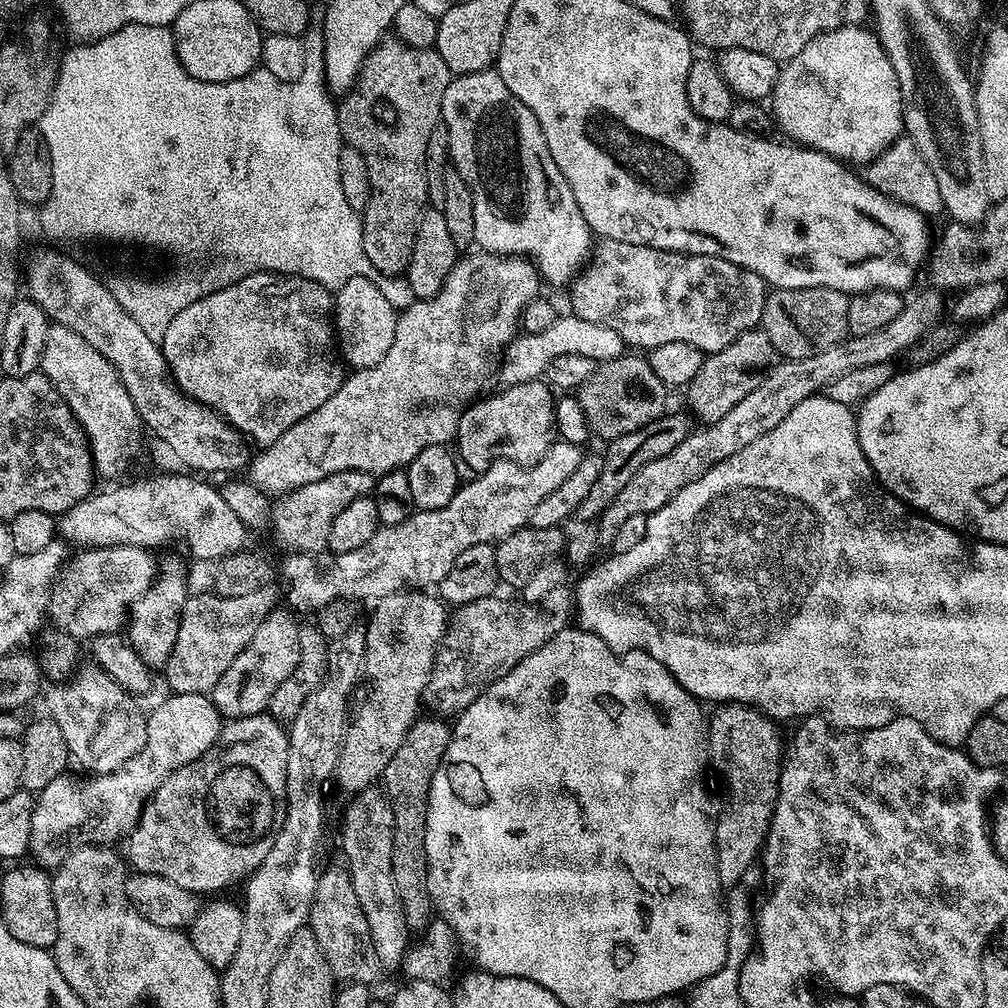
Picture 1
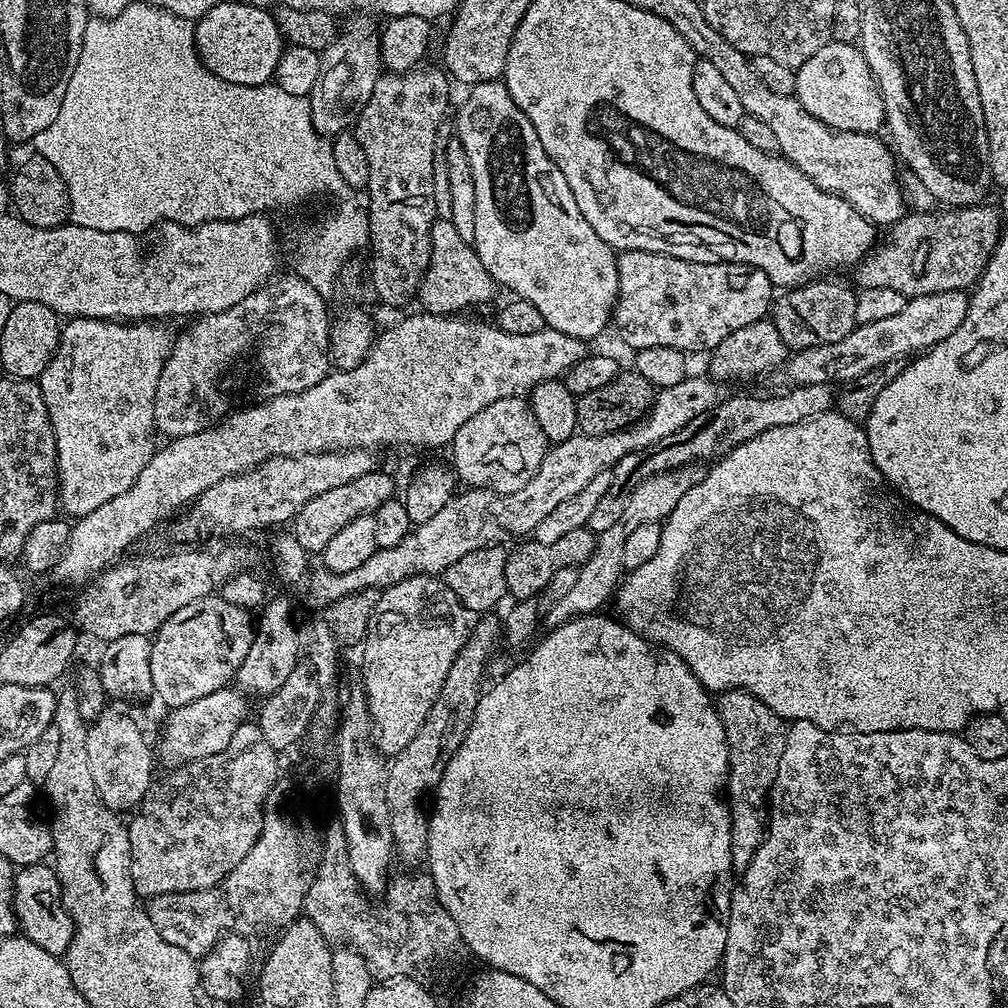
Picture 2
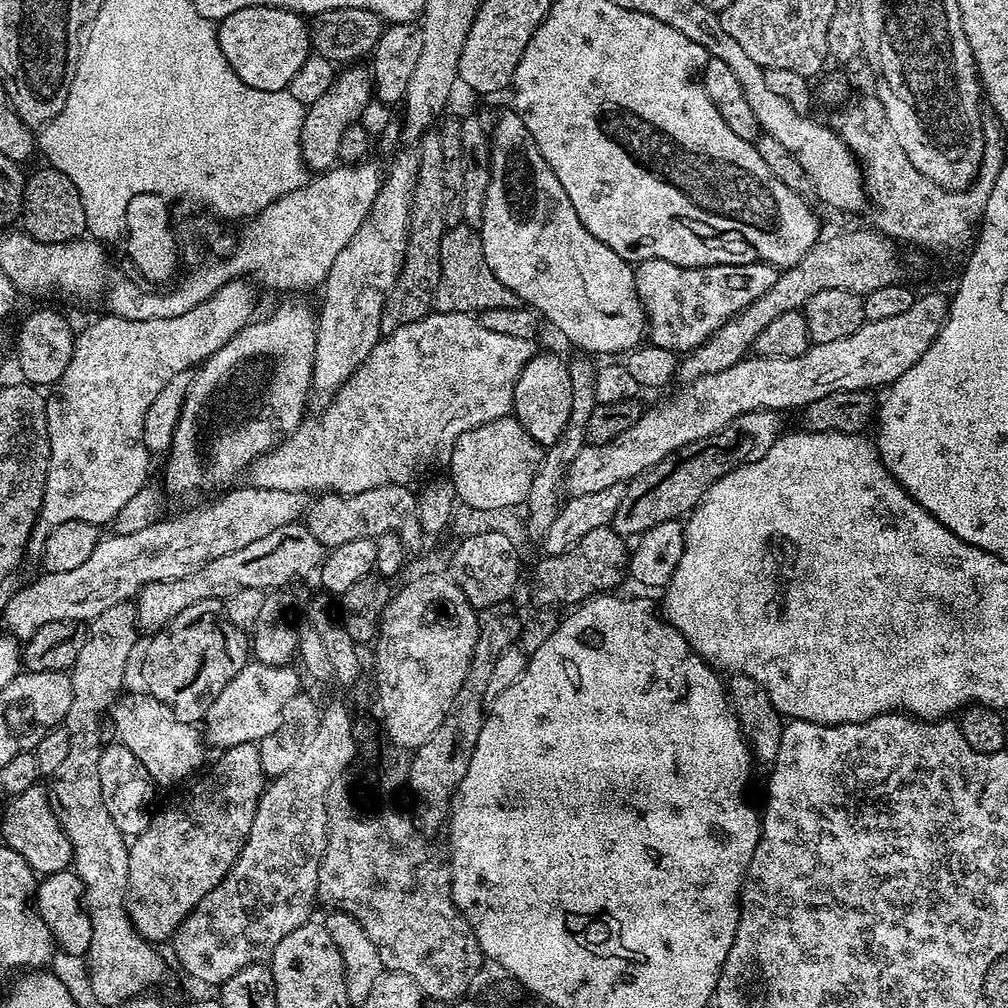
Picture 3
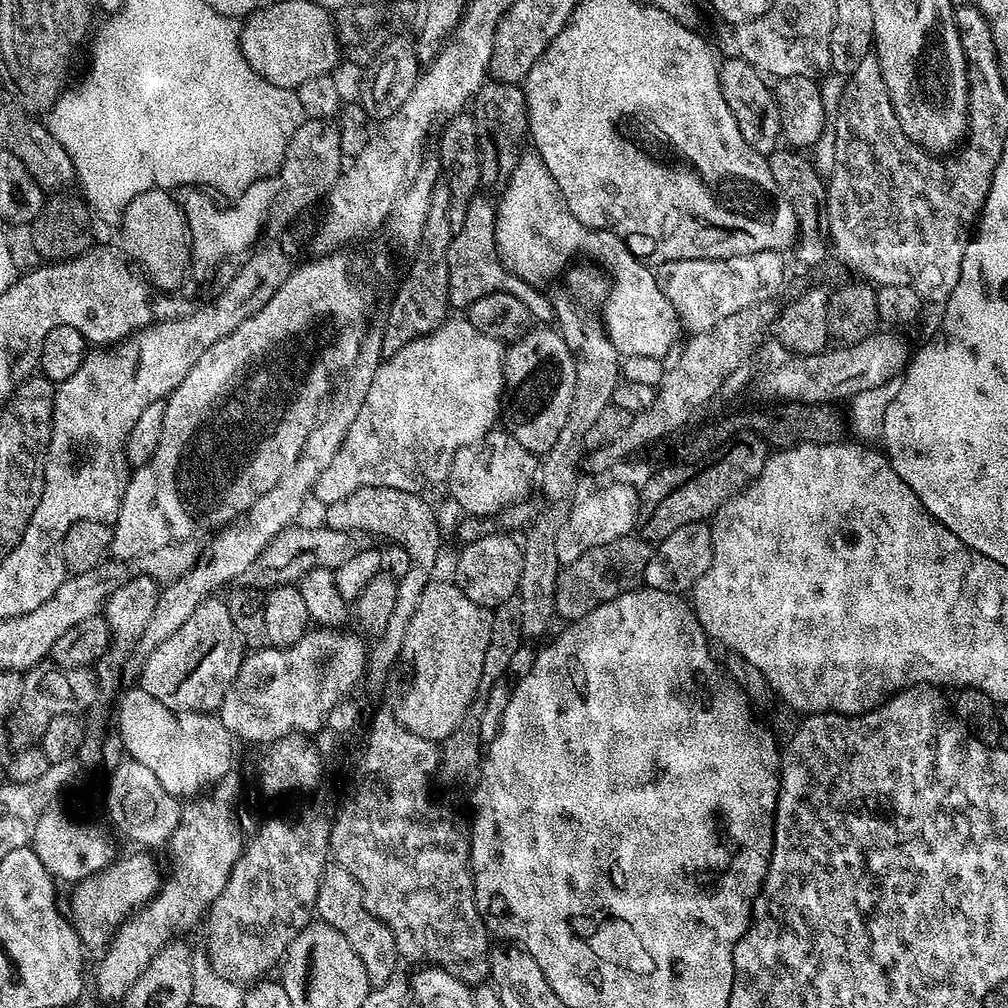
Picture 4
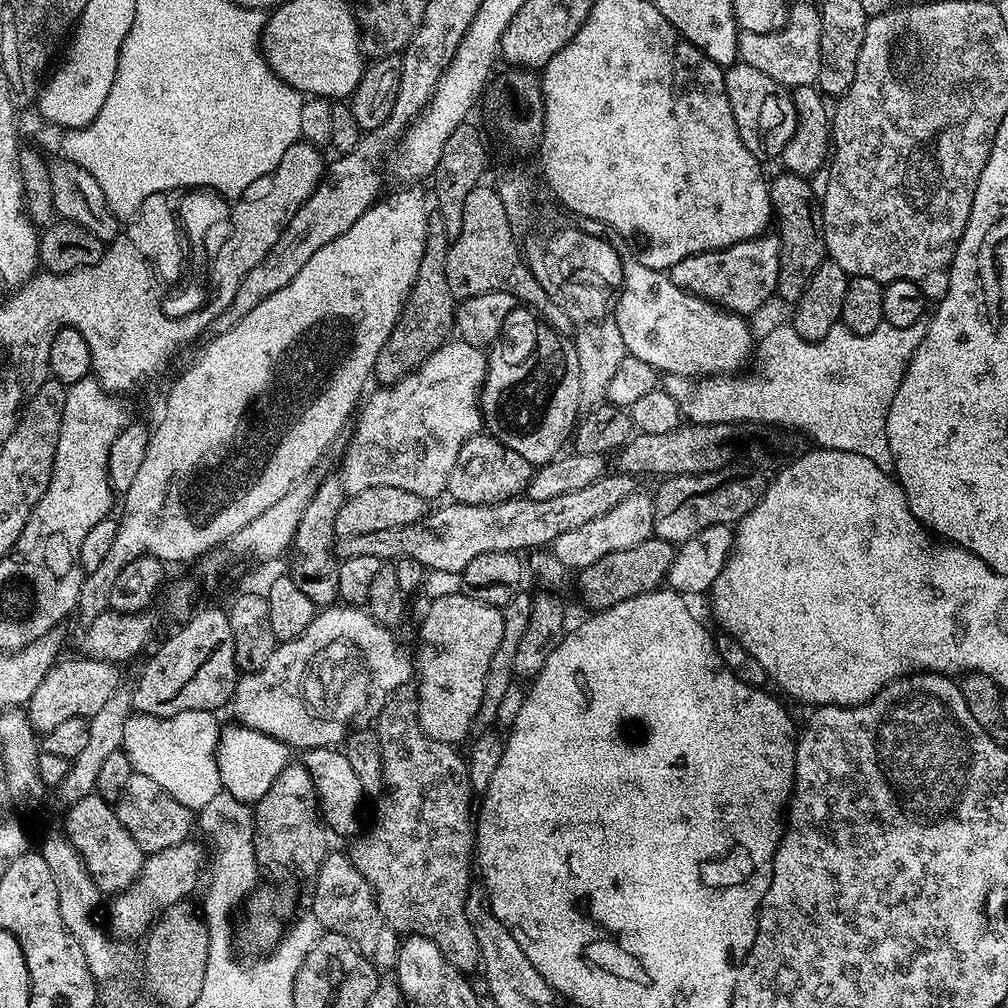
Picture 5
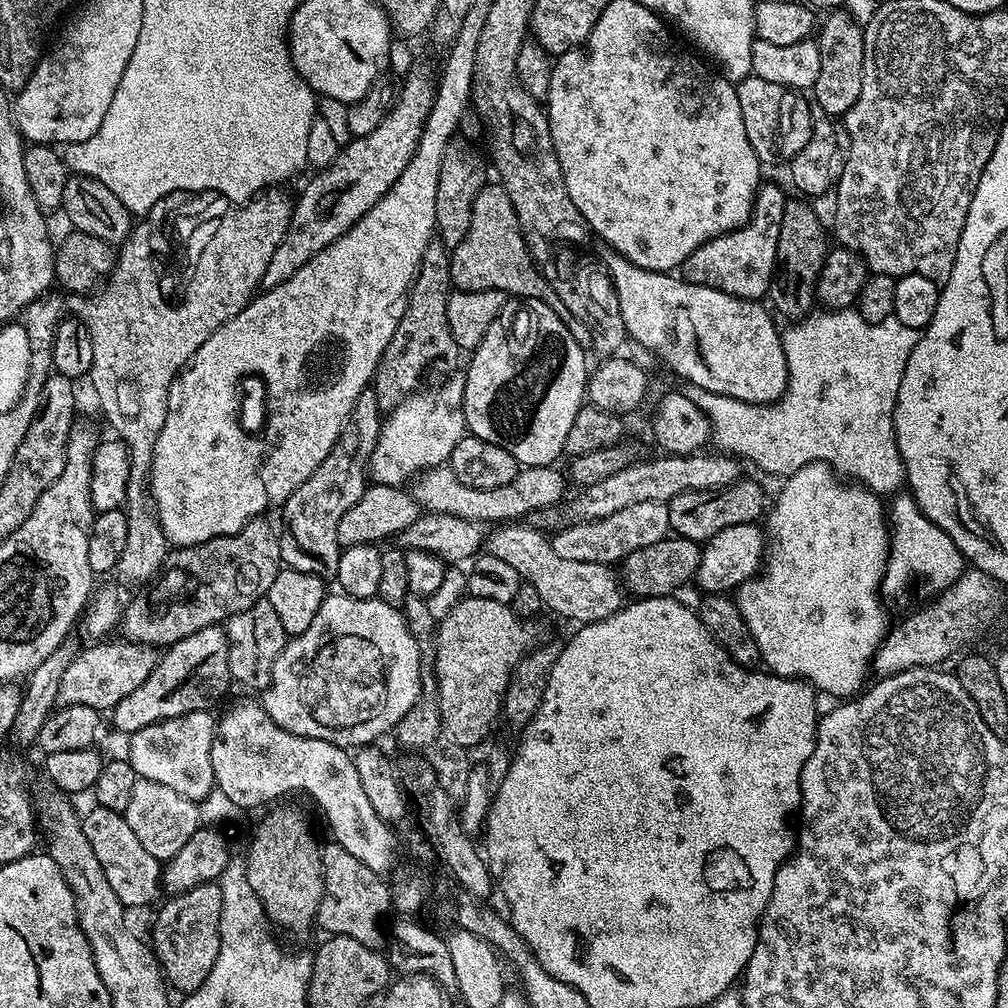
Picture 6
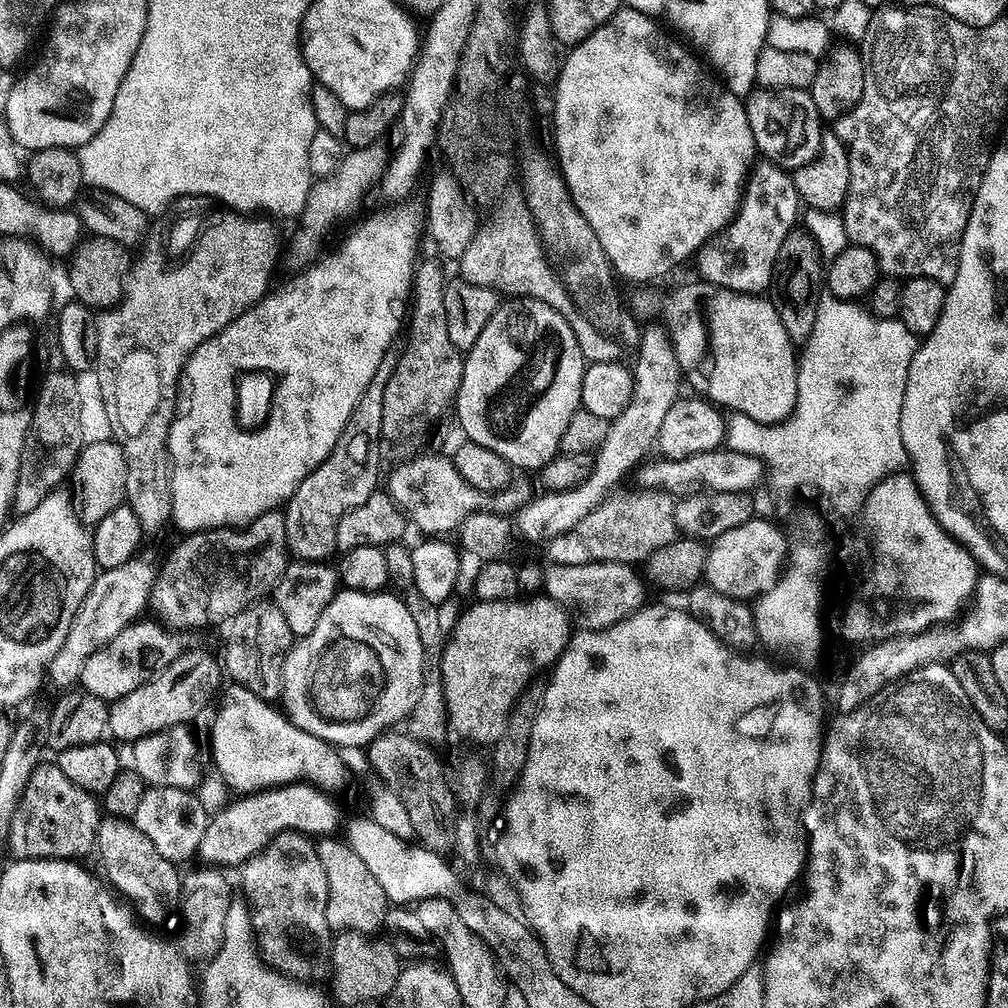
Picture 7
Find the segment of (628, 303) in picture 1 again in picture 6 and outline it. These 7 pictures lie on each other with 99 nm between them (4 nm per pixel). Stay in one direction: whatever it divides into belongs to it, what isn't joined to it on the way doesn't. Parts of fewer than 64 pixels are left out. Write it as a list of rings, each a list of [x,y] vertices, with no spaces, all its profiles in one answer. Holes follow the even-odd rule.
[[[761,183],[756,190],[756,202],[748,223],[698,246],[698,250],[684,260],[683,279],[698,286],[717,288],[739,300],[759,301],[767,297],[772,286],[772,274],[776,270],[776,251],[785,203],[786,195],[778,185]]]

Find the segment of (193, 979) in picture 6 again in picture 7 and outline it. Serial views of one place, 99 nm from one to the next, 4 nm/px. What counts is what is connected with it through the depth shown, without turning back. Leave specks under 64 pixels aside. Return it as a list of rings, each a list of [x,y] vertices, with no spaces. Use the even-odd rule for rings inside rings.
[[[200,866],[193,872],[185,871],[180,882],[179,915],[184,915],[184,944],[182,951],[189,961],[207,962],[216,955],[224,941],[226,914],[234,907],[232,884],[216,866]]]

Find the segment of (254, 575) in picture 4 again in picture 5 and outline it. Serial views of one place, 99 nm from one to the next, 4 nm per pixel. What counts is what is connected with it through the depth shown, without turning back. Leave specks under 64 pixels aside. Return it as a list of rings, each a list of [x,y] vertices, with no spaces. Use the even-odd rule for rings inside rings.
[[[605,474],[580,490],[570,490],[568,493],[560,494],[558,497],[550,498],[548,501],[513,498],[504,500],[501,504],[457,504],[448,502],[445,508],[440,508],[437,512],[429,511],[418,524],[407,524],[404,527],[394,527],[390,530],[374,530],[374,534],[341,536],[335,541],[334,552],[340,560],[369,556],[370,558],[378,558],[381,562],[395,562],[406,558],[413,559],[424,570],[433,568],[436,572],[456,572],[456,574],[460,574],[463,573],[466,566],[470,566],[470,562],[478,554],[486,552],[519,553],[520,548],[540,550],[551,545],[552,541],[558,538],[558,534],[566,534],[566,530],[577,528],[609,512],[618,502],[622,502],[622,498],[633,495],[634,492],[634,488],[632,488],[634,480],[631,475],[615,475]]]

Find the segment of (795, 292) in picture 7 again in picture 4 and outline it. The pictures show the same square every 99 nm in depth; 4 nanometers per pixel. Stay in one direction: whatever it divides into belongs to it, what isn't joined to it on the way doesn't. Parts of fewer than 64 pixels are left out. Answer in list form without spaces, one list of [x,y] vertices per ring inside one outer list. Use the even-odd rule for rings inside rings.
[[[788,146],[777,147],[775,152],[767,153],[770,174],[778,182],[778,190],[790,202],[798,225],[798,245],[794,253],[804,264],[818,264],[830,252],[828,234],[828,185],[825,177],[807,160],[805,153]]]

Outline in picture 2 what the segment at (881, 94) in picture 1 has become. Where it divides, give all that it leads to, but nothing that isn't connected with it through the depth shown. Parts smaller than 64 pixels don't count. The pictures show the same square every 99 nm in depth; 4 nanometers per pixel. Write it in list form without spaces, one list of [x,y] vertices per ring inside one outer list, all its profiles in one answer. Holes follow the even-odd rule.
[[[829,42],[818,50],[818,54],[814,54],[814,58],[795,69],[795,74],[794,95],[811,116],[818,118],[818,122],[835,128],[837,132],[876,134],[885,127],[880,85],[876,83],[871,66],[856,44]]]

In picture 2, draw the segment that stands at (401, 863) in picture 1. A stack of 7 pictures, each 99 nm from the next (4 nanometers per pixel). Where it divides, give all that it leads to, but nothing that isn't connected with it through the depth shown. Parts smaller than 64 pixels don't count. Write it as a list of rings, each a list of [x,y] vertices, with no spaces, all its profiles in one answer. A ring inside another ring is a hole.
[[[484,614],[477,620],[480,621],[471,625],[468,641],[464,643],[462,650],[458,650],[458,658],[454,658],[454,666],[450,666],[450,674],[446,674],[446,682],[442,684],[442,690],[434,700],[434,706],[430,708],[422,730],[414,734],[414,739],[406,745],[406,750],[391,757],[388,765],[386,802],[390,806],[390,826],[396,843],[394,852],[399,859],[401,856],[406,863],[412,864],[408,866],[419,865],[416,863],[419,860],[421,863],[427,857],[430,801],[436,787],[440,785],[450,758],[454,758],[458,746],[462,746],[474,722],[482,685],[485,683],[484,663],[487,662],[496,639],[499,641],[502,636],[500,616],[498,618],[496,614]]]

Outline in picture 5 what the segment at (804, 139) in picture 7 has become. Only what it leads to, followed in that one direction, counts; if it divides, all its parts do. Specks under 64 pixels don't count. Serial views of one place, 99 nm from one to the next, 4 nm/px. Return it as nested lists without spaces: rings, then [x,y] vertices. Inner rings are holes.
[[[743,62],[729,64],[724,68],[724,85],[726,86],[726,94],[730,98],[730,110],[734,110],[736,129],[746,146],[746,150],[750,150],[750,154],[754,154],[756,159],[761,162],[767,162],[771,156],[772,159],[779,157],[780,153],[784,151],[786,142],[790,142],[796,129],[796,107],[789,89],[777,84],[774,78],[762,74],[762,70],[754,70],[754,66]]]

